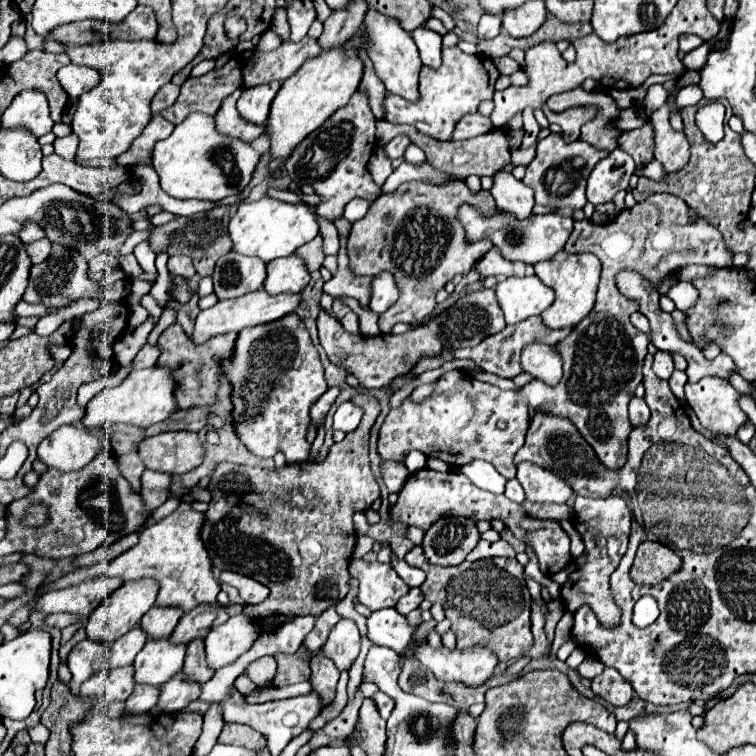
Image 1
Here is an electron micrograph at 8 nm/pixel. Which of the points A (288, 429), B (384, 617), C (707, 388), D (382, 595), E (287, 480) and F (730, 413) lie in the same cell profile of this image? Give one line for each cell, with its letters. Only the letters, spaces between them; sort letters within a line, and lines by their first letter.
A
B
C F
D
E

